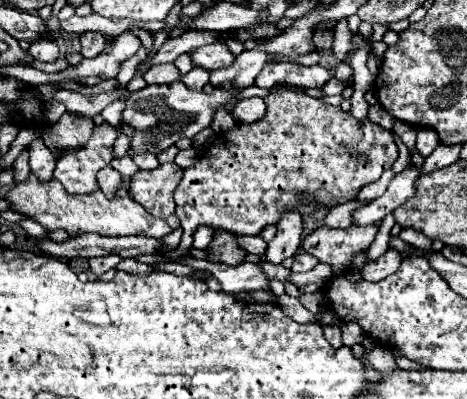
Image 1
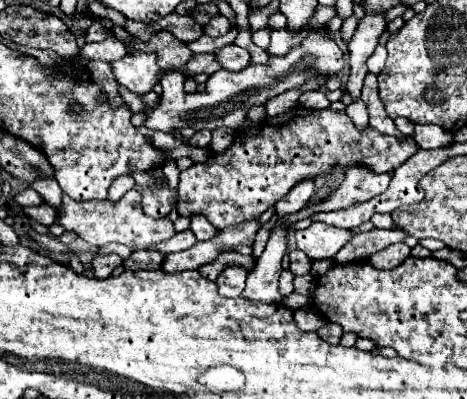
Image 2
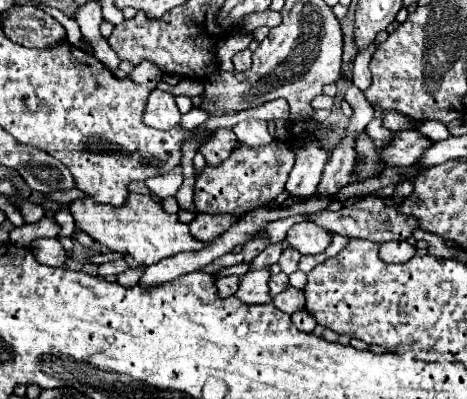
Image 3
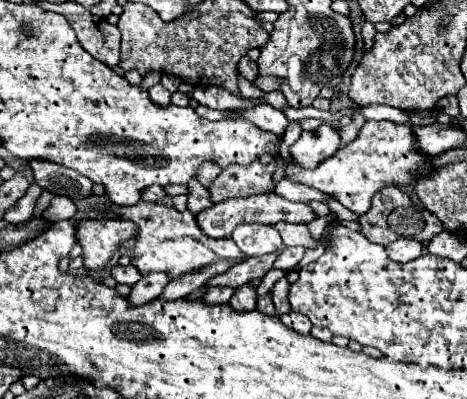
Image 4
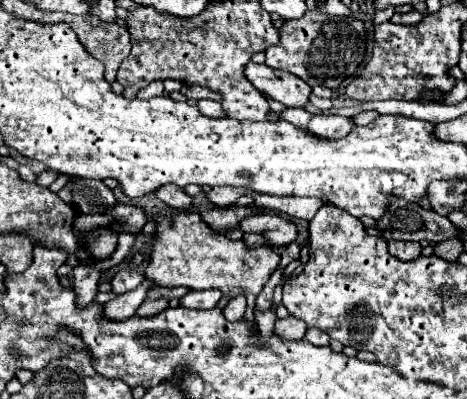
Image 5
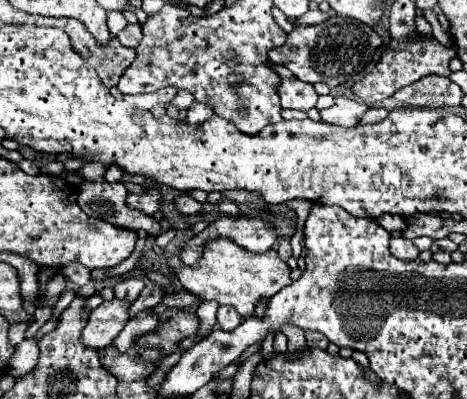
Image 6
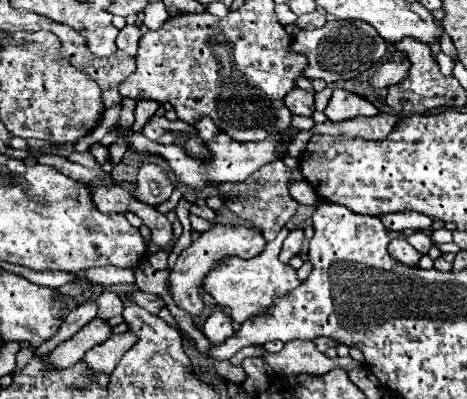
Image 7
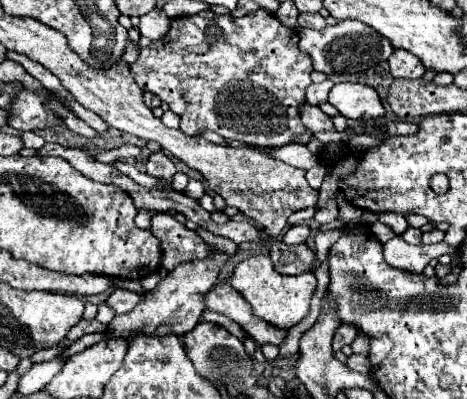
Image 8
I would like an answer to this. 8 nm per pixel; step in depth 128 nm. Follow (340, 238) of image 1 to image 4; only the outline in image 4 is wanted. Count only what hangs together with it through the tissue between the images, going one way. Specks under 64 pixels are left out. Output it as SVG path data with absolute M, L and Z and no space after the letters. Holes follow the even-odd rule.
M274 224L274 228L280 232L284 246L304 246L304 248L316 246L306 224Z

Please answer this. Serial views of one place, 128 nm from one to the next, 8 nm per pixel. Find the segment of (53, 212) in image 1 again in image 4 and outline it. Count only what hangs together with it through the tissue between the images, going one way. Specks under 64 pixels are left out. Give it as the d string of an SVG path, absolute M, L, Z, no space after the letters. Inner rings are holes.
M140 200L138 204L130 208L112 206L112 210L118 212L120 218L136 222L140 228L132 264L140 270L142 276L146 276L152 270L158 270L158 272L164 272L170 280L176 280L188 272L202 270L208 264L218 262L218 260L238 260L238 262L246 260L246 254L236 246L232 238L216 240L216 238L206 236L196 224L196 216L190 210L178 212L174 206L154 204L154 202L144 202L144 200Z

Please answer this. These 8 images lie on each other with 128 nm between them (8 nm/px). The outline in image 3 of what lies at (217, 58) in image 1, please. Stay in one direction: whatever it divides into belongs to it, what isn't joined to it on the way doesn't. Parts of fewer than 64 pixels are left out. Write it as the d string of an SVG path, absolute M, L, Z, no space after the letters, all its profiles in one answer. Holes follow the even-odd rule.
M242 50L238 52L234 58L232 58L234 66L238 72L246 72L250 66L252 66L252 52L250 50Z

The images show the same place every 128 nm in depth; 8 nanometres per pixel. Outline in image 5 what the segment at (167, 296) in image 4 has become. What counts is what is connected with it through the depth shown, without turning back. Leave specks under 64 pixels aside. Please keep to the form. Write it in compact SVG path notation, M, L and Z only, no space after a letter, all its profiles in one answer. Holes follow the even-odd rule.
M158 298L158 300L144 300L144 304L136 310L136 316L140 318L150 318L160 314L162 310L168 308L168 300L166 298Z

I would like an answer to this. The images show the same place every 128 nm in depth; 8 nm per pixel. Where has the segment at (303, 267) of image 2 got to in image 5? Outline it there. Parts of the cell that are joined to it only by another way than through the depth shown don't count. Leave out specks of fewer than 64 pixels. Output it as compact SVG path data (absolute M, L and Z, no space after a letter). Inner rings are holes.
M292 242L292 244L284 246L282 252L280 252L280 256L282 256L282 266L288 266L294 258L300 258L300 248L298 248L298 244Z

